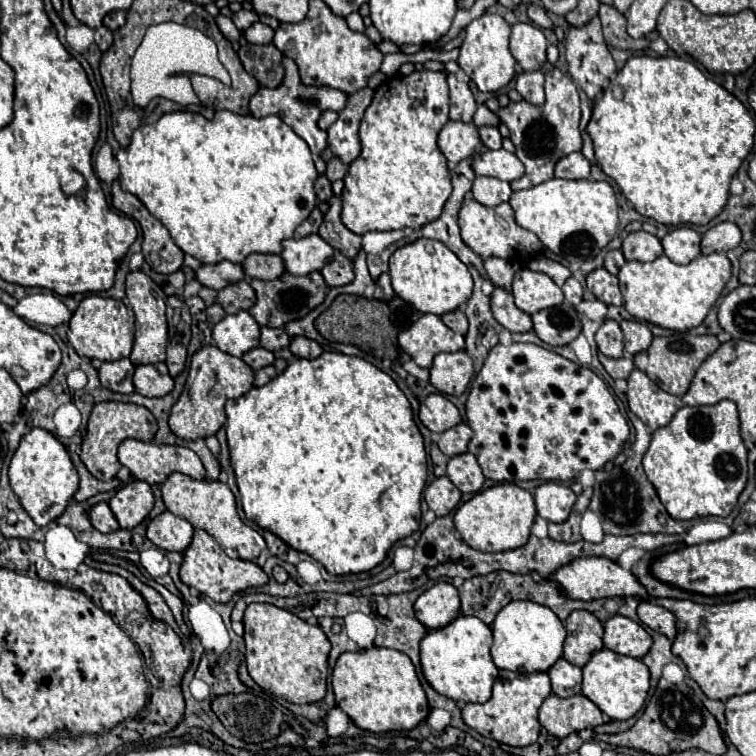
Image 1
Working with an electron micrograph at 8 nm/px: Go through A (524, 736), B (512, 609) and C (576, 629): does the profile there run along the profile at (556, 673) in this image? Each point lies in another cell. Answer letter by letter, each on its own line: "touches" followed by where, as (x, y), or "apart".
A: touches (549, 680)
B: touches (554, 663)
C: touches (571, 663)

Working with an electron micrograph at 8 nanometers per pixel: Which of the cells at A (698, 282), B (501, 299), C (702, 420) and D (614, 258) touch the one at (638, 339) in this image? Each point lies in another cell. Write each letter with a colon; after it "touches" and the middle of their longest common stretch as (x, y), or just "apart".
A: touches (640, 320)
B: apart
C: apart
D: apart

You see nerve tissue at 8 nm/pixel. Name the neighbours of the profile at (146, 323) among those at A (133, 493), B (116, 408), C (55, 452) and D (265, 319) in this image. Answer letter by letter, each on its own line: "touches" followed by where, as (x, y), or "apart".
A: apart
B: apart
C: apart
D: apart

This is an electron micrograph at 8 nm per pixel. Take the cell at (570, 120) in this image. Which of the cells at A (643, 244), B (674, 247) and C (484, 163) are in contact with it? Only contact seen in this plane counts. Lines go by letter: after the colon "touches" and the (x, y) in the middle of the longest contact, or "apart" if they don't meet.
A: apart
B: apart
C: touches (522, 165)

